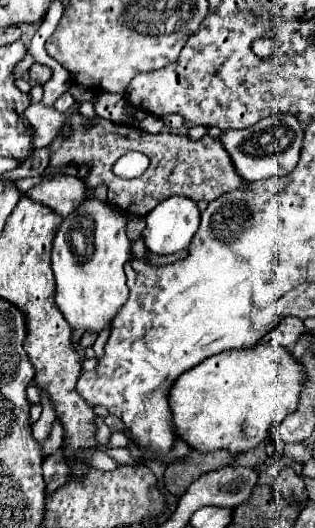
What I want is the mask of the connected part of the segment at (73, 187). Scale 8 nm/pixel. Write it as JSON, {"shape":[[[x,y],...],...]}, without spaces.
{"shape":[[[72,175],[44,179],[40,185],[30,189],[26,195],[54,209],[62,217],[70,217],[76,211],[76,207],[80,207],[88,197],[86,185],[78,177],[72,177]]]}

